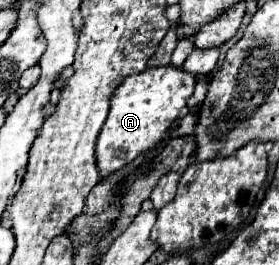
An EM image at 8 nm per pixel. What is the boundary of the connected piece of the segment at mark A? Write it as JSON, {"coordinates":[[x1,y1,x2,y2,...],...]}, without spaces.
{"coordinates":[[173,65,151,67,143,73,129,75,129,79,125,79,125,83,121,83,117,91,113,91,109,117,97,137,95,161,99,175,107,177,141,153,153,149,163,139,173,121,179,119,179,115,185,111,187,99,193,95,195,83,195,75]]}

